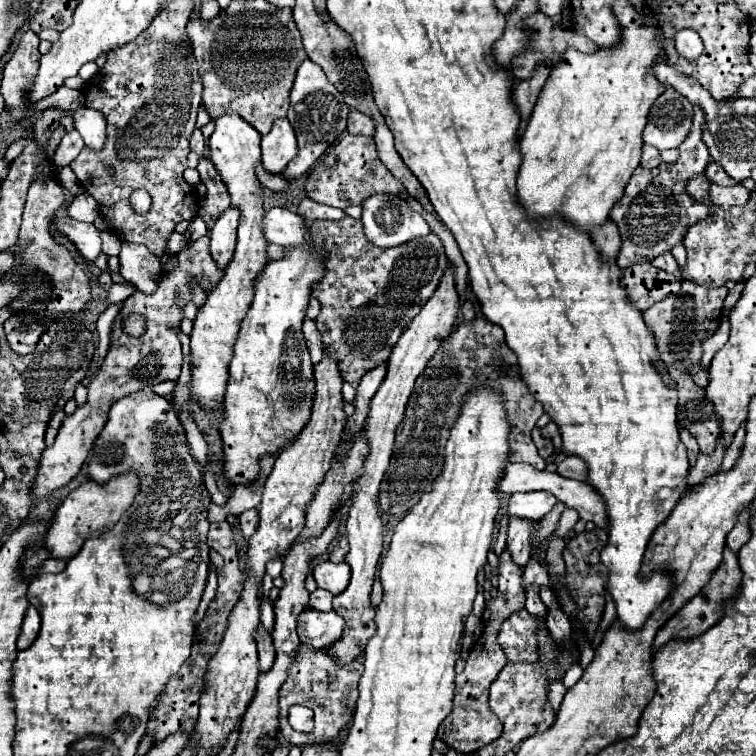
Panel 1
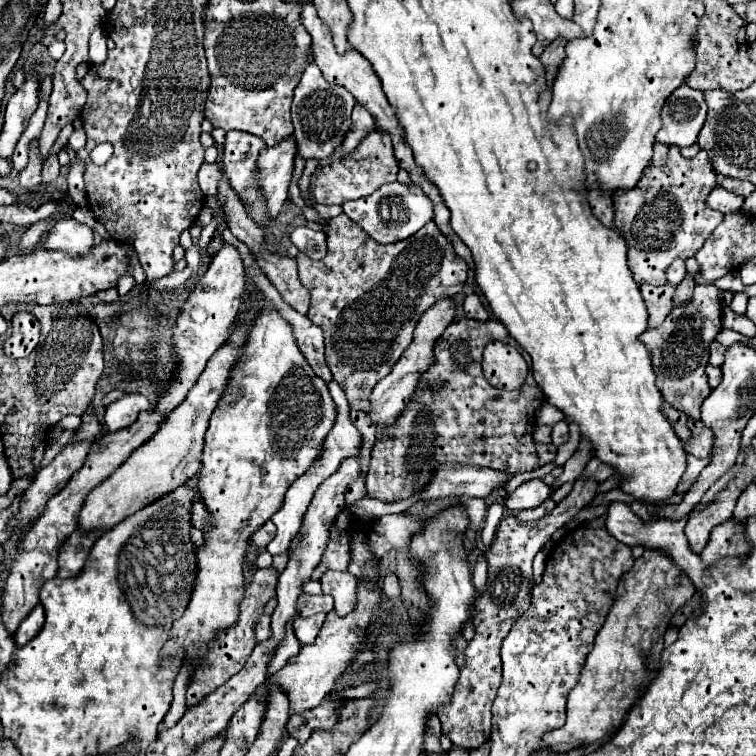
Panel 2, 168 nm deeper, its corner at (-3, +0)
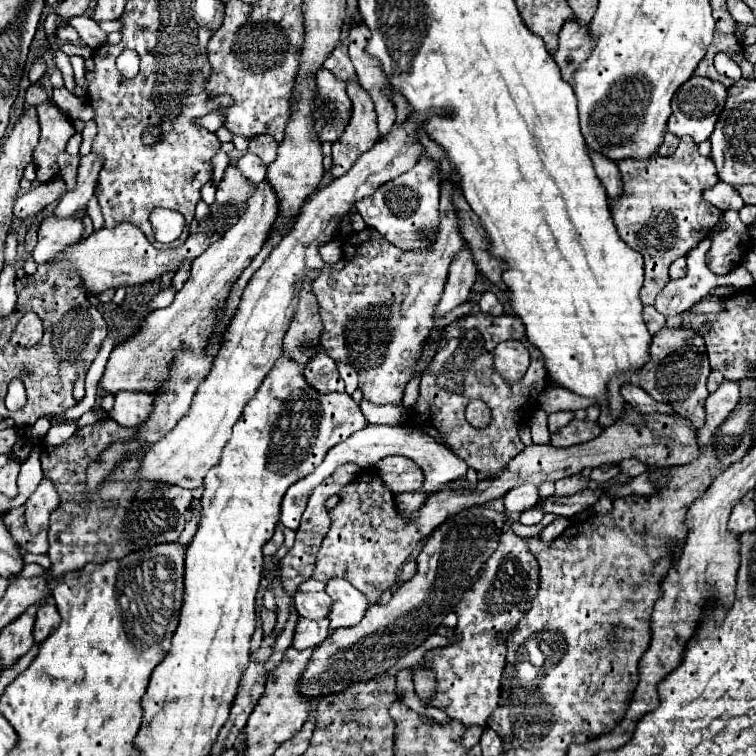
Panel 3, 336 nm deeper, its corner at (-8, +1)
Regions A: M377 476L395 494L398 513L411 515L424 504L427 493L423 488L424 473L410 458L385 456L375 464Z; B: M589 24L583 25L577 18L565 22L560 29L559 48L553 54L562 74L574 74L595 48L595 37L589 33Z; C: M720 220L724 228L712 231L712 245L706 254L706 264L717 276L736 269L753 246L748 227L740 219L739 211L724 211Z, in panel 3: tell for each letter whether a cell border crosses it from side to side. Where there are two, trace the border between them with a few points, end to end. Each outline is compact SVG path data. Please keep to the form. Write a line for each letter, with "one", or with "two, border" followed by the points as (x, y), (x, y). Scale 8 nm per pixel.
A: two, border (422, 487), (420, 486), (395, 495)
B: one
C: one

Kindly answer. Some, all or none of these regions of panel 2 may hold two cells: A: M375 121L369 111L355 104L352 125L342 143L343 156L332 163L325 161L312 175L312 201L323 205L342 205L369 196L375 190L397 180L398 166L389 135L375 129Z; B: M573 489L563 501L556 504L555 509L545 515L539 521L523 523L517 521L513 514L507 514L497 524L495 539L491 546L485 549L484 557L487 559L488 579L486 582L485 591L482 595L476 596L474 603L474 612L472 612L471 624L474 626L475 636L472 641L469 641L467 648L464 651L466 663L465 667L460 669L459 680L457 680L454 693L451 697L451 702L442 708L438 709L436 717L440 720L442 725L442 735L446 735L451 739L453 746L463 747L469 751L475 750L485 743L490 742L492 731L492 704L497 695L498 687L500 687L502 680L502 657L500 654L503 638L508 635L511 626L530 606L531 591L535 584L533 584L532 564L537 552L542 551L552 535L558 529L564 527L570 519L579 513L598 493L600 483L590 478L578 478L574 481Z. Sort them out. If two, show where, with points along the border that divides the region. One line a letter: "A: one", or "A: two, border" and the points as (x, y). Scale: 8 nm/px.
A: two, border (375, 129), (370, 131), (354, 148), (344, 154)
B: one

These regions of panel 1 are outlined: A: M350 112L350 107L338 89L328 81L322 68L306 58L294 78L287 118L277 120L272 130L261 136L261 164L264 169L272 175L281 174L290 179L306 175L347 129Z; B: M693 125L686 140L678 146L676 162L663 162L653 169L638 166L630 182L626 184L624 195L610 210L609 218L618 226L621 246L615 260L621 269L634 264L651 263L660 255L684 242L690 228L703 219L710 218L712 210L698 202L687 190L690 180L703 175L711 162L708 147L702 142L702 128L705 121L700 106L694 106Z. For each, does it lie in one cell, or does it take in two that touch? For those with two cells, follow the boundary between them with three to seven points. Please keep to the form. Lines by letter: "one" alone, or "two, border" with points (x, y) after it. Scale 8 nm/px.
A: two, border (287, 118), (295, 135), (297, 151), (281, 173)
B: one

